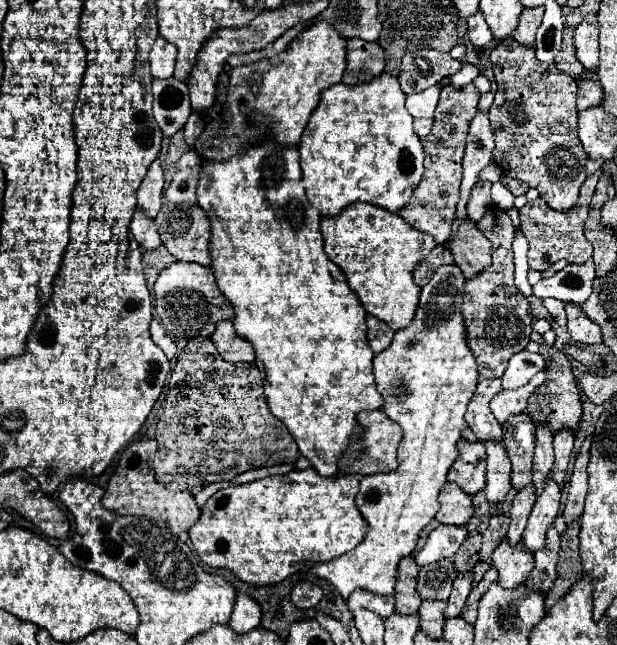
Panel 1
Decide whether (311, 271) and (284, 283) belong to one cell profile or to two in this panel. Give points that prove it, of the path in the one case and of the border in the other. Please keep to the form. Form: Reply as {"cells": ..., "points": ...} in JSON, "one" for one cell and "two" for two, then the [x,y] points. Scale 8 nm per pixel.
{"cells":"one","points":[[300,277]]}

